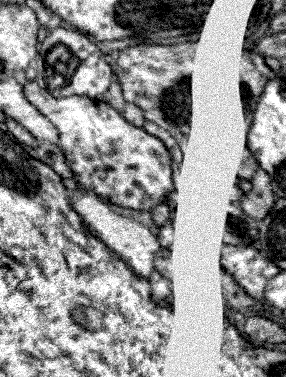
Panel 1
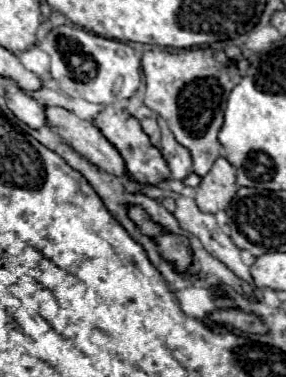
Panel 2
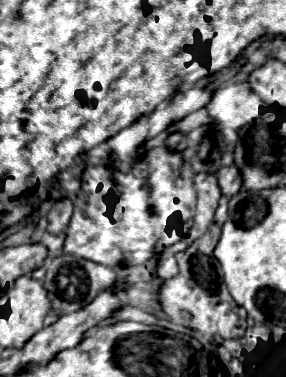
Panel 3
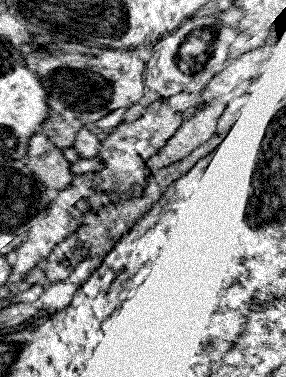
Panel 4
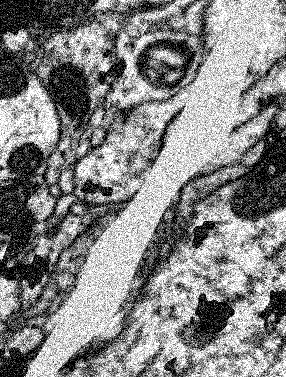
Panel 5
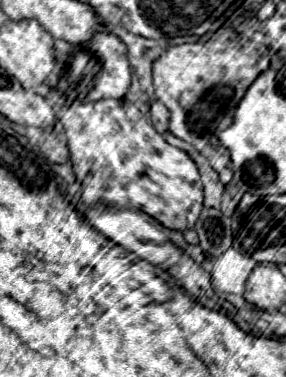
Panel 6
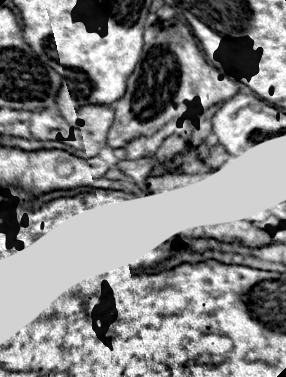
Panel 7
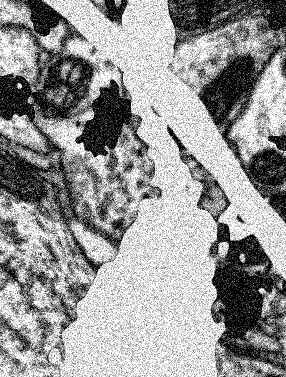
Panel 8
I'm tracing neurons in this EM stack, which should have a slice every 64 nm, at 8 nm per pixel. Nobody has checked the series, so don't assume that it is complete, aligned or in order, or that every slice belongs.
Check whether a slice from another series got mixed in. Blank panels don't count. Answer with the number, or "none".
none

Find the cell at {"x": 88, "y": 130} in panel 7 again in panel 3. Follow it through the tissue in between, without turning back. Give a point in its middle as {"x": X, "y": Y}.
{"x": 230, "y": 181}

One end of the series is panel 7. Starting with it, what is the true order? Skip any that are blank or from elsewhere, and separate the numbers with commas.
7, 2, 4, 5, 1, 8, 6, 3

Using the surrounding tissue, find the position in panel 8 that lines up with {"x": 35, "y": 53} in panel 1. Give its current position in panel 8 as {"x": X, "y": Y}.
{"x": 33, "y": 70}

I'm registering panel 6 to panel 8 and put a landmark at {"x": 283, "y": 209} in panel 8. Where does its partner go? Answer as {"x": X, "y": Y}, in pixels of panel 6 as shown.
{"x": 263, "y": 213}

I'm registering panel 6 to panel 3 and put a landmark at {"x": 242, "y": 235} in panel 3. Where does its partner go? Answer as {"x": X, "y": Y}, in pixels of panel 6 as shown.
{"x": 257, "y": 151}

